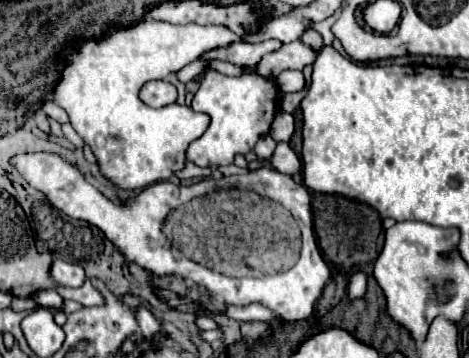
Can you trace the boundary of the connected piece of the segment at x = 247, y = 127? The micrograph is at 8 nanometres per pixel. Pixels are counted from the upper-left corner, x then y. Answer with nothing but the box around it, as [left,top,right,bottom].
[188,71,278,169]

